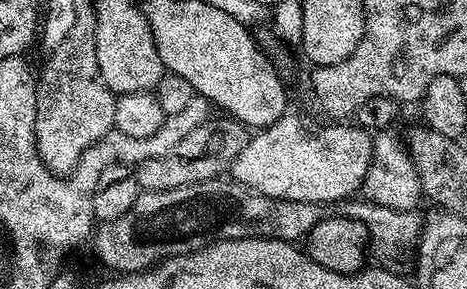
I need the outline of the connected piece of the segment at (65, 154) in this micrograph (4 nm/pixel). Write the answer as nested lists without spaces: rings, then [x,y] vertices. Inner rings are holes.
[[[75,36],[72,44],[78,49],[61,47],[50,56],[46,70],[40,73],[38,114],[36,115],[36,147],[40,159],[55,175],[68,175],[78,160],[101,137],[114,129],[116,95],[100,75],[100,63],[88,41]],[[86,45],[86,49],[84,48]]]

